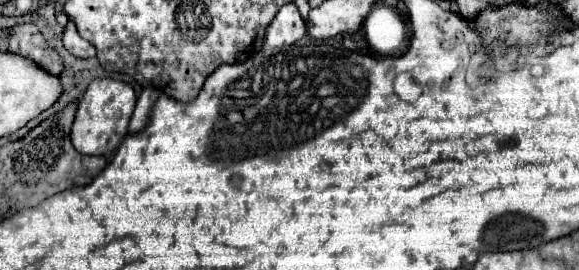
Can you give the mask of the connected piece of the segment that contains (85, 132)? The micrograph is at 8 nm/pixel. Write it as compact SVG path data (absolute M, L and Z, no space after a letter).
M95 79L79 107L77 107L77 115L75 115L75 121L71 125L71 143L73 147L77 147L79 153L85 153L85 155L109 155L113 153L121 139L125 139L127 135L127 125L129 125L129 119L131 119L131 113L135 109L135 91L123 83L123 81L117 81L117 79Z

